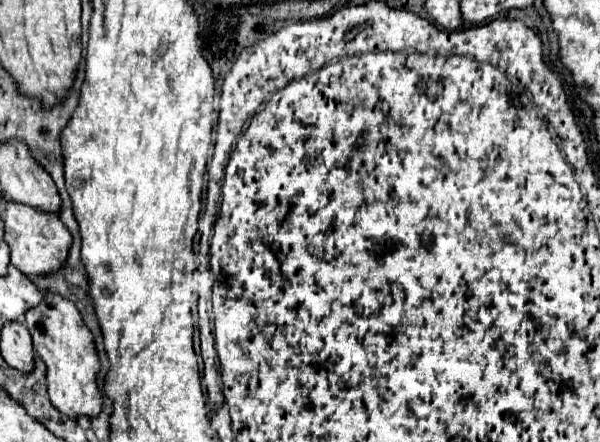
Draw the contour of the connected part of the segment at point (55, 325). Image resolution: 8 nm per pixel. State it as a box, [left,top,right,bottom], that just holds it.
[26,294,102,420]

